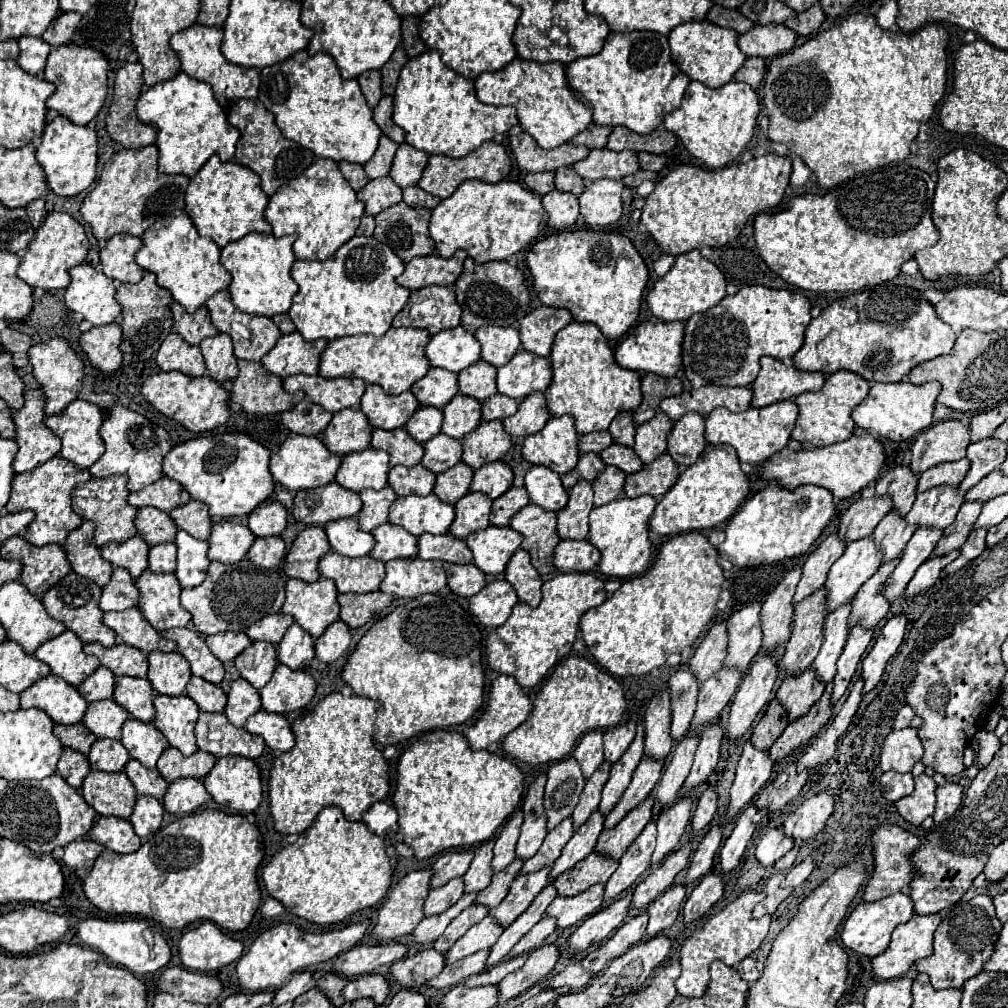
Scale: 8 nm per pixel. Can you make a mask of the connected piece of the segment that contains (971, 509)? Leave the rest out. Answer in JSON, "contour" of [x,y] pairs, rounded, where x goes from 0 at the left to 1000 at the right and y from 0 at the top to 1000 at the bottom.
{"contour":[[[965,497],[965,499],[955,499],[955,501],[953,501],[953,505],[951,505],[947,517],[936,527],[934,537],[932,537],[930,543],[926,545],[926,549],[924,549],[926,555],[928,555],[928,553],[934,553],[934,551],[939,551],[939,549],[943,549],[943,547],[947,547],[947,545],[953,545],[953,541],[959,537],[959,533],[961,533],[961,529],[963,529],[965,517],[969,515],[973,503],[975,503],[975,499],[969,499],[969,497]]]}

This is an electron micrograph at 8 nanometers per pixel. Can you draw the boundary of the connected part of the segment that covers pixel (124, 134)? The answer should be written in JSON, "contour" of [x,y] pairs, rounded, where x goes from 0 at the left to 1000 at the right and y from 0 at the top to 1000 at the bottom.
{"contour":[[[138,61],[134,63],[124,63],[118,70],[116,70],[116,78],[114,78],[114,88],[112,88],[112,104],[108,106],[108,114],[106,114],[106,130],[108,134],[120,142],[122,146],[128,148],[138,148],[138,146],[146,146],[152,144],[156,140],[156,128],[152,124],[140,122],[136,118],[134,106],[136,106],[136,98],[140,94],[142,88],[142,64]]]}

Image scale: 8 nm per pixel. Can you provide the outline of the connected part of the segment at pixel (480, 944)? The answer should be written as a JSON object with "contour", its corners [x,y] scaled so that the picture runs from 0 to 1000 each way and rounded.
{"contour":[[[481,910],[473,918],[469,918],[443,945],[441,945],[441,957],[447,957],[449,953],[455,953],[463,947],[469,947],[477,941],[485,941],[495,928],[499,926],[499,920],[495,920],[487,910]]]}

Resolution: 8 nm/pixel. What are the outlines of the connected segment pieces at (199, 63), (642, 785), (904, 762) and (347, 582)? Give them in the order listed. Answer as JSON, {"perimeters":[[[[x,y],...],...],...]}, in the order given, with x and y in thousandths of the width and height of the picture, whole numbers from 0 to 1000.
{"perimeters":[[[[189,25],[170,37],[170,47],[178,55],[180,61],[180,70],[186,74],[203,80],[211,86],[213,98],[217,104],[227,110],[235,98],[255,98],[257,94],[257,84],[259,84],[259,74],[257,68],[253,66],[235,66],[223,59],[219,53],[219,43],[221,43],[221,29],[219,27],[207,27],[207,25]]],[[[636,753],[636,757],[632,759],[628,773],[624,777],[624,781],[620,783],[616,795],[610,799],[610,803],[600,811],[600,818],[598,822],[608,822],[624,805],[628,805],[634,797],[638,797],[646,783],[652,779],[652,775],[656,773],[656,763],[658,763],[660,755],[640,755]]],[[[900,721],[884,726],[876,736],[874,744],[874,763],[888,763],[900,767],[910,755],[916,753],[916,737],[910,731],[910,723]]],[[[328,547],[316,559],[316,568],[330,574],[336,588],[361,589],[376,584],[382,572],[382,559],[370,553],[348,555]]]]}

